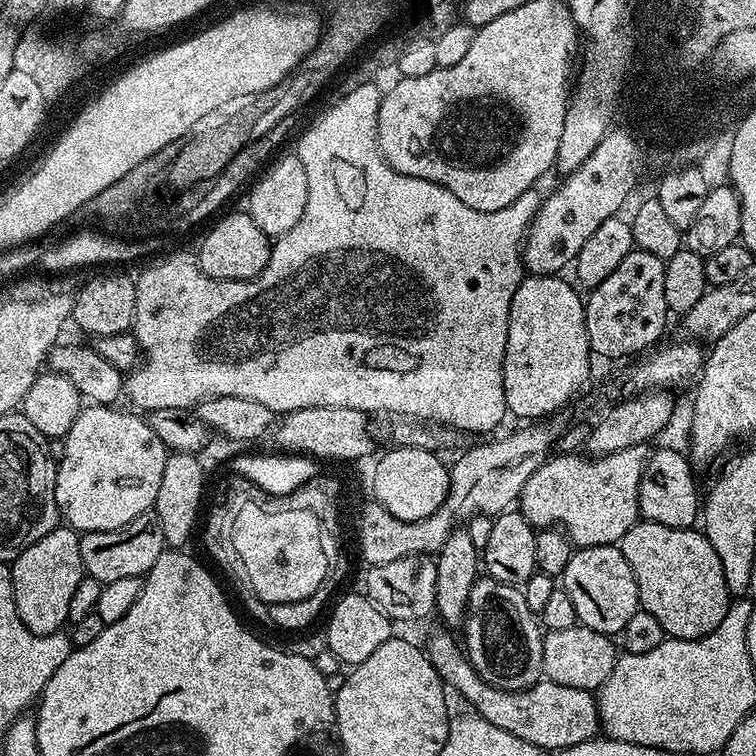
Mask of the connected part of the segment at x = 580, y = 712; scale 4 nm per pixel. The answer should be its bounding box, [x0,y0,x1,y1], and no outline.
[426,631,601,750]

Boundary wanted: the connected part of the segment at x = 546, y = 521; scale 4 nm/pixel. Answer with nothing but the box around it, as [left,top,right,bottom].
[518,444,649,548]

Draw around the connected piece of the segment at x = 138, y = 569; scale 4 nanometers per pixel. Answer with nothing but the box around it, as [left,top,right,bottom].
[80,511,166,585]

